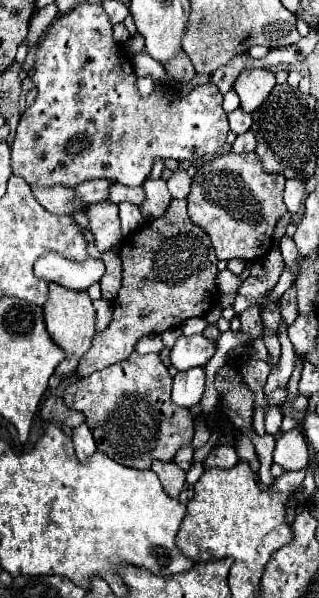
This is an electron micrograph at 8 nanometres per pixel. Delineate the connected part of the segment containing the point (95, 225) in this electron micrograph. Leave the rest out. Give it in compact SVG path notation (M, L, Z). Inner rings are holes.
M110 202L90 204L86 214L90 218L90 230L94 234L94 242L96 242L100 252L110 250L116 242L122 240L116 204L110 204Z

